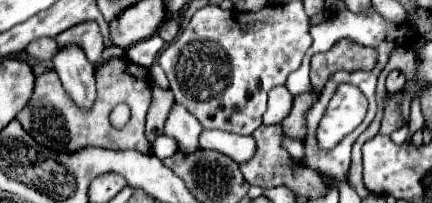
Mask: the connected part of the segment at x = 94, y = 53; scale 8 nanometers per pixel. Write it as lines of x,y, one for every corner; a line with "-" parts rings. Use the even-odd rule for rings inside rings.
79,23
77,27
71,27
69,31
63,31
61,35
57,35
55,41
59,47
67,43
75,43
83,47
91,63
97,63
97,59
101,59
101,53
103,53
103,39
101,39
97,23

